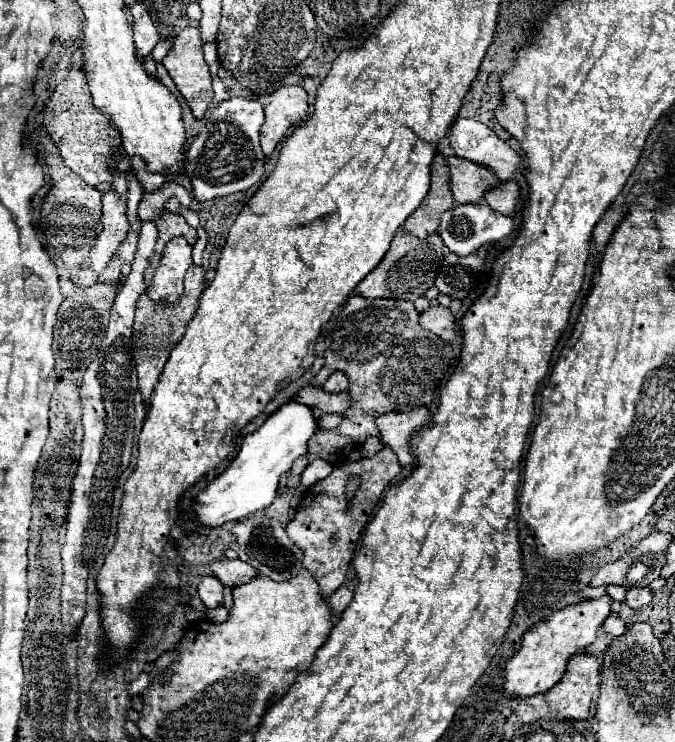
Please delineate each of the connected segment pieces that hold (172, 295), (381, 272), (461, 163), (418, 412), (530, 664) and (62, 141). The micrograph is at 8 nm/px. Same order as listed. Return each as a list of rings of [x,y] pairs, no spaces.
[[[172,237],[166,243],[162,259],[152,277],[152,285],[146,289],[146,295],[150,295],[150,299],[174,303],[182,295],[184,273],[192,265],[190,253],[192,245],[184,237]]]
[[[402,229],[394,235],[386,257],[376,265],[376,269],[356,285],[356,293],[364,299],[406,299],[416,301],[424,295],[426,289],[434,285],[434,275],[438,273],[438,263],[446,255],[446,245],[438,239],[438,233],[430,235],[430,239],[414,239],[414,235],[406,235]]]
[[[448,157],[446,165],[450,175],[450,191],[456,203],[480,203],[484,191],[498,187],[500,183],[488,169],[478,167],[468,159]]]
[[[416,407],[408,413],[384,413],[374,419],[374,423],[380,431],[380,441],[398,455],[400,465],[414,463],[414,455],[408,449],[408,437],[418,427],[422,427],[426,421],[428,421],[426,407]]]
[[[604,595],[590,601],[580,601],[562,611],[556,611],[546,621],[530,627],[530,631],[526,631],[522,639],[520,651],[506,663],[506,669],[502,673],[504,695],[524,699],[524,697],[546,693],[548,689],[552,689],[562,679],[568,659],[578,649],[594,643],[598,629],[602,627],[608,615],[610,615],[610,597]]]
[[[76,51],[68,77],[56,85],[42,115],[44,115],[42,123],[48,135],[52,137],[52,141],[56,143],[64,165],[76,171],[78,175],[82,175],[82,179],[86,179],[86,183],[90,185],[98,187],[102,183],[110,183],[112,171],[108,167],[108,159],[110,159],[110,151],[114,147],[120,147],[120,135],[118,129],[110,123],[110,119],[106,119],[102,111],[96,111],[92,103],[92,93],[88,89],[86,75],[82,71],[80,51]]]

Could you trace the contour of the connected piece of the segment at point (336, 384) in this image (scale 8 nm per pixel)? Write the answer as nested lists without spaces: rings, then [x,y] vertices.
[[[334,373],[334,375],[322,385],[322,389],[328,391],[328,393],[344,393],[346,387],[348,387],[348,379],[346,379],[346,375],[342,375],[342,373]]]

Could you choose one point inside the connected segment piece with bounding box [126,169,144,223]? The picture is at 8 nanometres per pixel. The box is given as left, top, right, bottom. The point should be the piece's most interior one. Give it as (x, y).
(135, 191)

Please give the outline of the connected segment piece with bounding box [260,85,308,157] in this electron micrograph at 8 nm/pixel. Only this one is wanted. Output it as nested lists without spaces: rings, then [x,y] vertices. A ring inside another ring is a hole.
[[[284,85],[276,89],[264,105],[266,123],[260,129],[260,145],[266,157],[272,155],[284,133],[306,119],[308,115],[308,95],[300,85]]]

